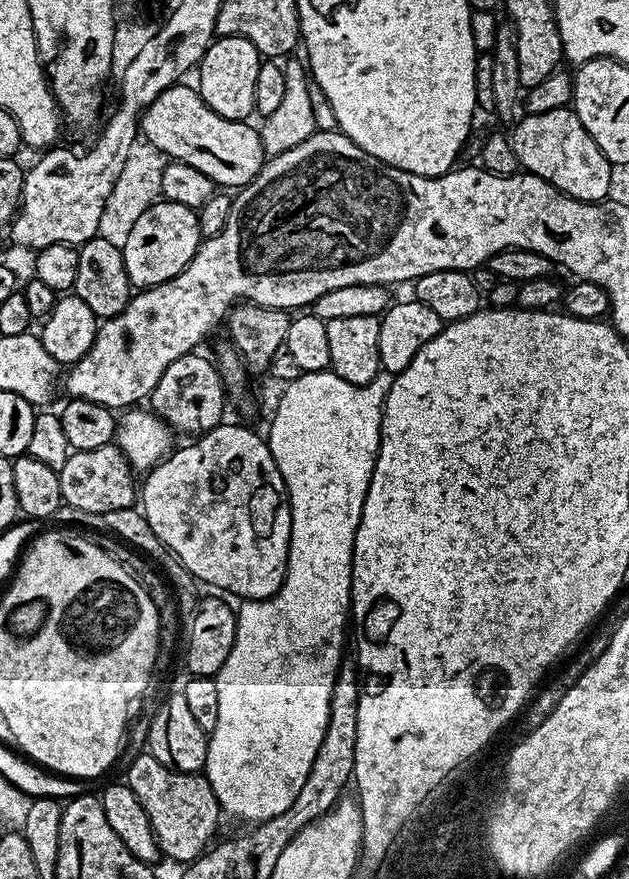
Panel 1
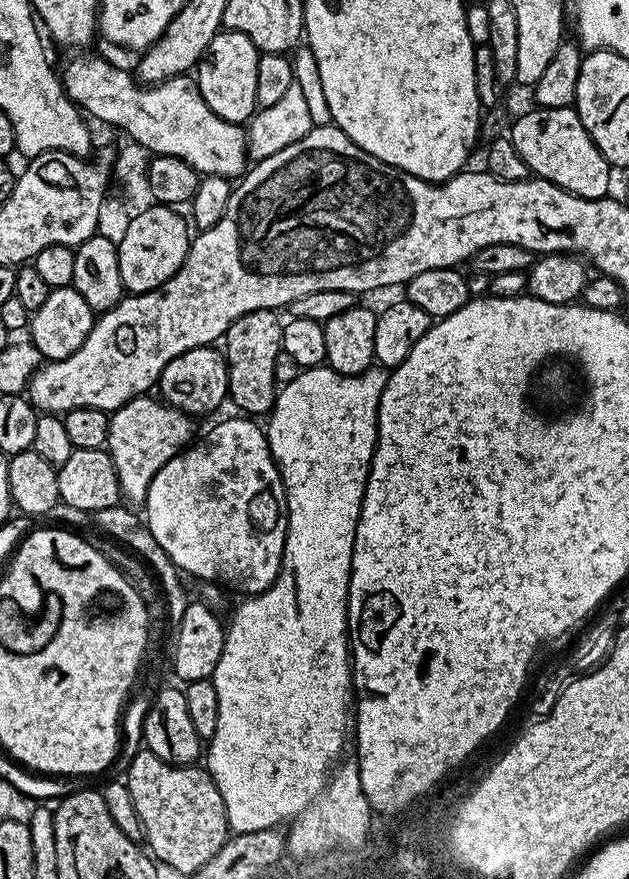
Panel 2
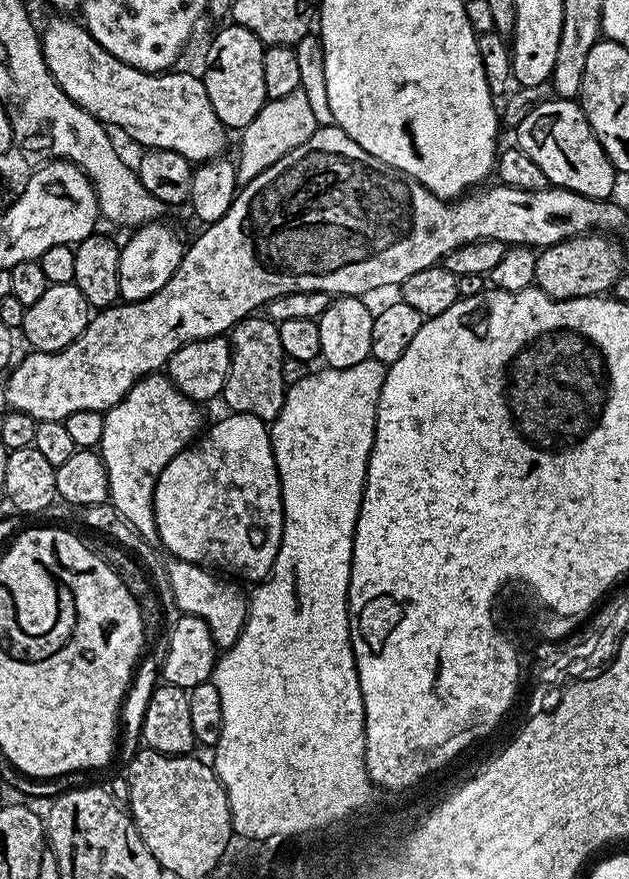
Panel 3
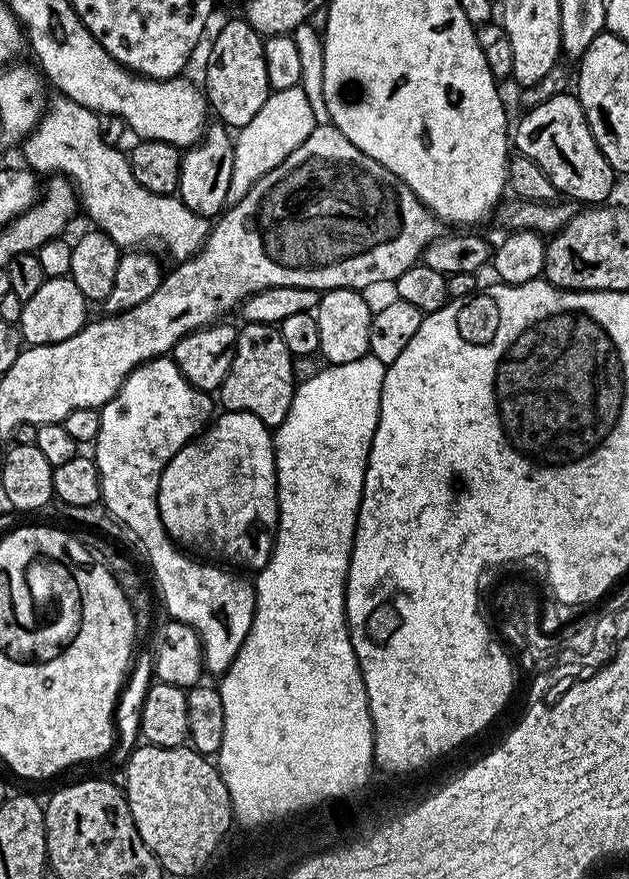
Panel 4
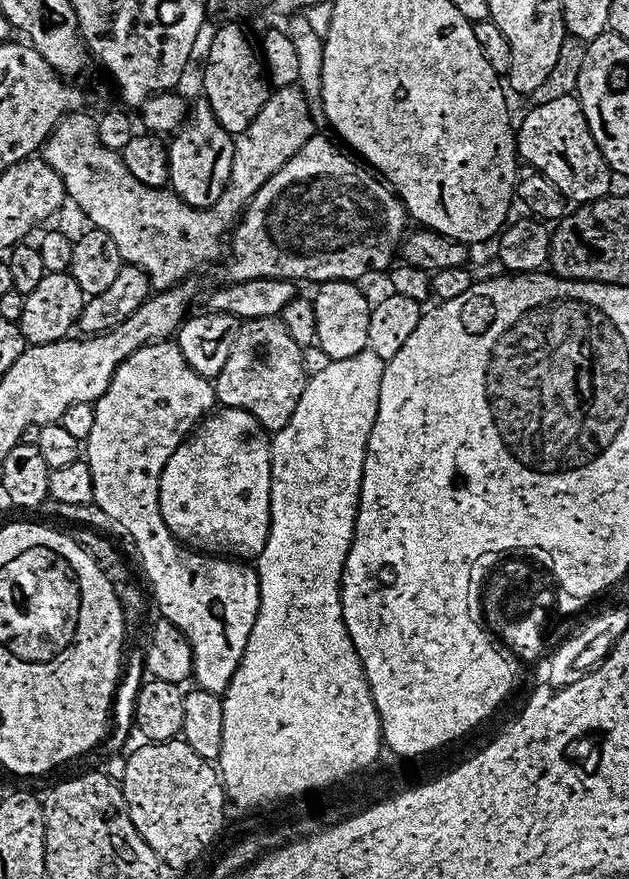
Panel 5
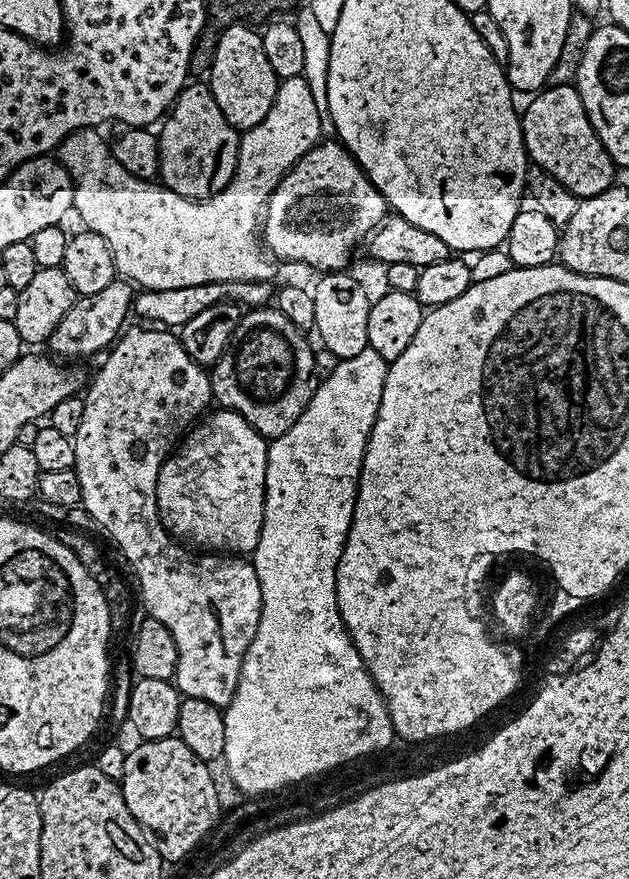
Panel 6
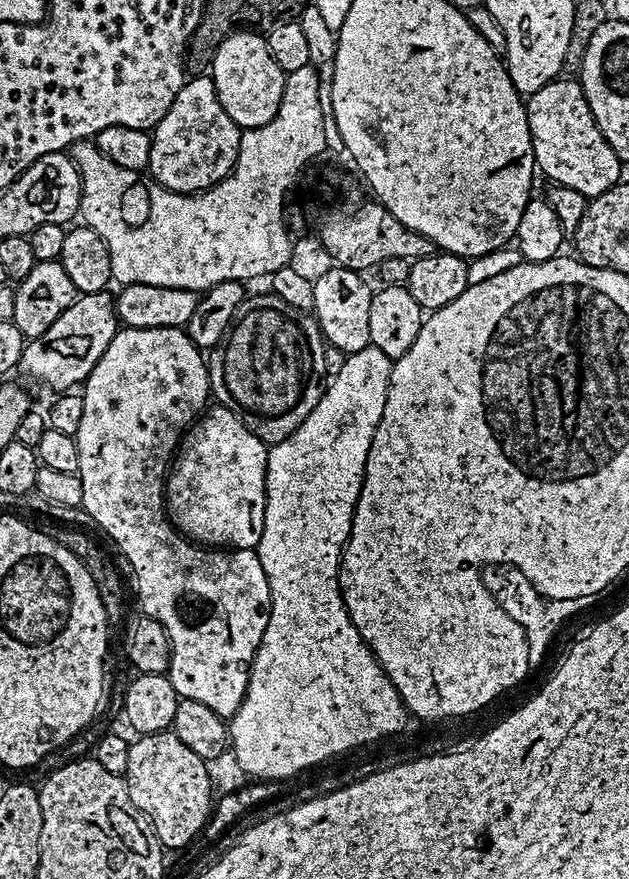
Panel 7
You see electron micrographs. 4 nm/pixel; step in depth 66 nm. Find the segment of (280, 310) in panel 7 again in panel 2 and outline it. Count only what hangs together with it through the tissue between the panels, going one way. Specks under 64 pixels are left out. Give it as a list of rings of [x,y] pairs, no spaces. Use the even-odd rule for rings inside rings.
[[[270,308],[242,314],[222,337],[222,348],[228,361],[228,395],[231,403],[241,408],[241,413],[260,418],[271,413],[278,391],[276,383],[276,359],[282,351],[284,324]]]

